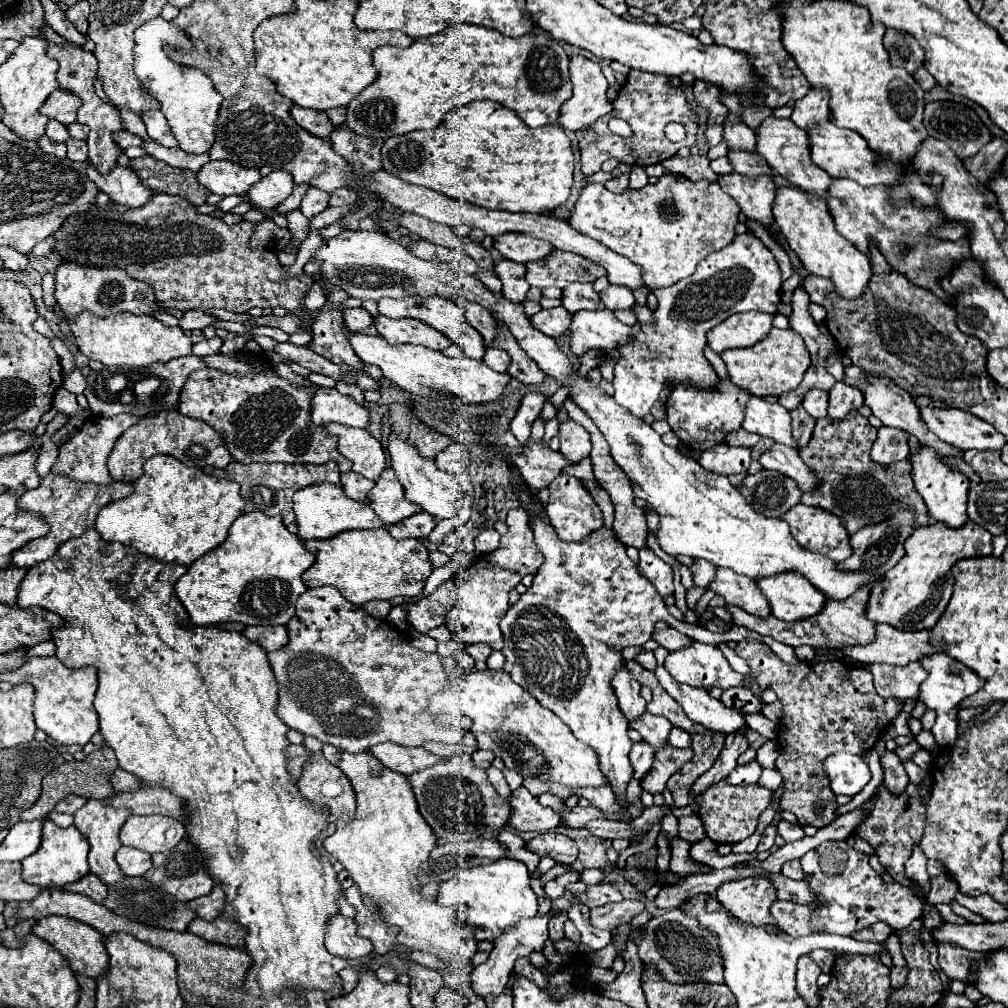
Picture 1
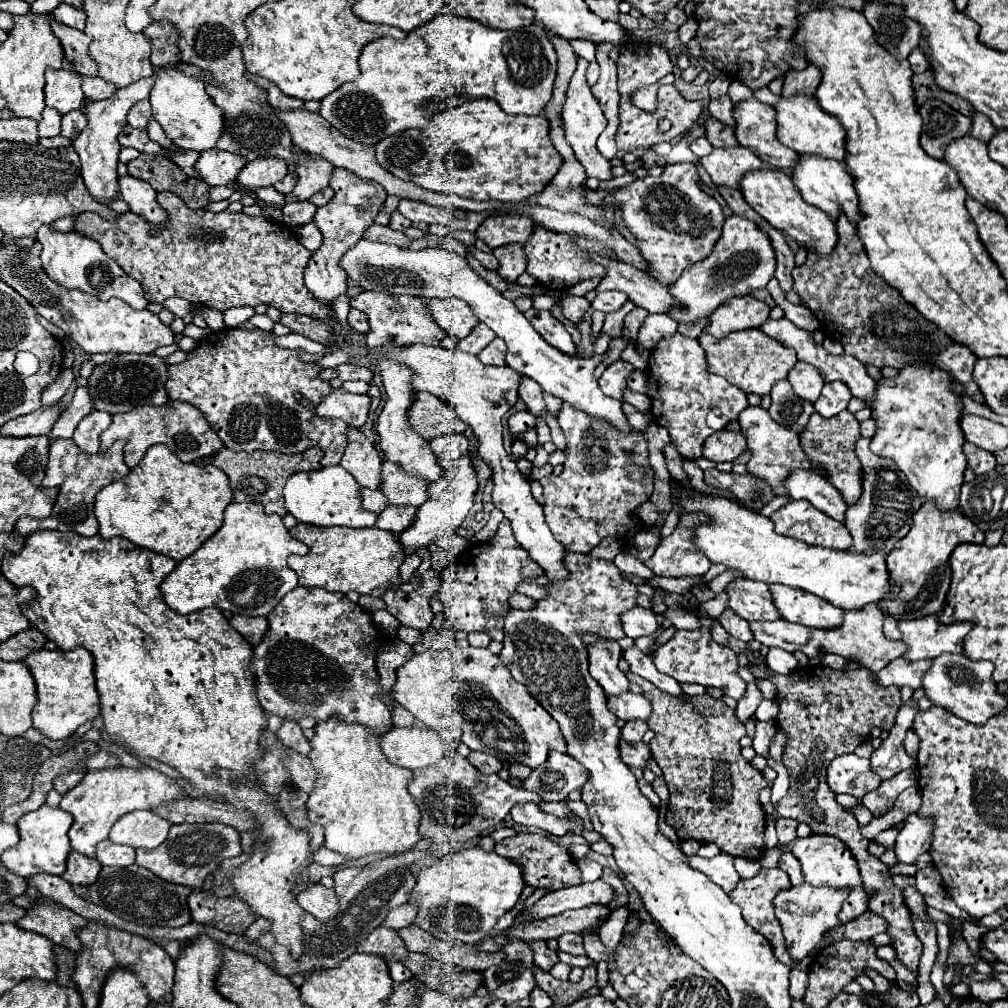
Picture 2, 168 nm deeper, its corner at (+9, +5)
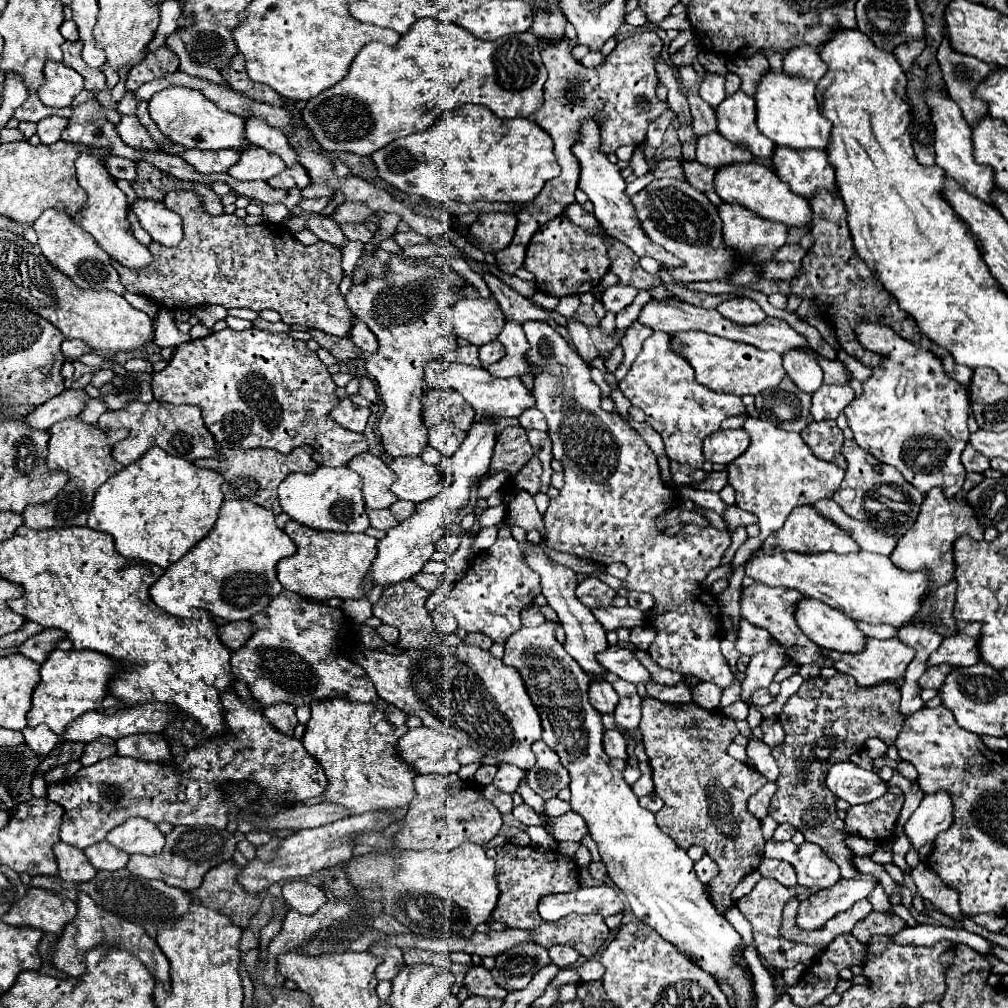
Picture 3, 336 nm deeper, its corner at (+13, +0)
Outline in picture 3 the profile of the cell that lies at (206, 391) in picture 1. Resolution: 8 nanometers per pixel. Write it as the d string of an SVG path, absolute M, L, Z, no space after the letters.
M224 329L224 331L216 331L216 333L210 333L208 337L204 339L194 339L194 341L188 341L188 343L182 343L180 347L176 347L174 351L174 357L168 361L168 365L160 371L160 373L154 373L152 377L152 393L154 393L154 399L156 401L162 401L162 403L172 403L172 405L198 405L202 409L202 419L206 423L206 427L210 429L210 433L214 435L216 443L222 445L222 447L230 447L230 449L254 449L254 447L270 447L270 449L276 449L280 453L290 453L292 449L300 447L300 445L310 445L314 447L313 459L318 465L328 467L340 467L342 465L348 465L348 461L364 451L368 451L368 443L366 443L366 437L362 433L352 433L344 427L340 427L336 421L328 419L330 411L338 405L338 397L334 393L336 385L328 373L328 367L318 359L316 351L310 351L306 347L304 341L298 341L298 339L292 339L288 333L270 333L270 331L262 331L262 329L244 329L244 331L234 331L234 329Z

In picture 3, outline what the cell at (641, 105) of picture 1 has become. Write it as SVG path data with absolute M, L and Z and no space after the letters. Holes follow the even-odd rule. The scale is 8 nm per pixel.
M640 31L618 41L616 49L606 57L606 61L590 69L572 57L572 45L566 37L562 37L560 41L538 39L538 45L542 61L548 69L548 81L544 85L544 105L538 109L538 113L532 113L530 119L546 133L550 133L554 141L554 155L558 157L562 173L556 179L550 179L550 183L542 187L540 195L522 207L522 211L516 215L518 227L512 243L496 253L498 267L510 275L522 267L528 241L538 231L538 227L562 215L566 207L576 201L574 191L578 187L580 167L578 159L572 155L572 145L580 139L580 121L584 121L586 117L598 117L602 113L600 151L608 155L622 145L640 145L646 139L648 125L668 109L666 103L656 99L658 77L654 61L662 51L662 39L654 31ZM642 99L648 101L648 111L642 109Z

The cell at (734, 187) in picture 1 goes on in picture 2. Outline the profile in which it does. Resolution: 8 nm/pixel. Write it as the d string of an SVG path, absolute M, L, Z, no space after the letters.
M736 146L736 148L714 148L710 156L702 158L700 164L710 174L712 182L718 186L730 186L740 190L740 180L752 172L760 170L764 164L762 160L748 148Z

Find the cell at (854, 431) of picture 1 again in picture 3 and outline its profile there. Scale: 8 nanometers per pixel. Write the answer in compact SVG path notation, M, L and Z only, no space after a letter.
M826 419L826 421L818 421L818 423L814 421L814 423L810 423L810 425L802 431L802 439L808 443L808 447L812 449L812 453L814 453L818 459L836 463L838 467L846 469L846 461L844 461L844 457L840 455L844 437L842 437L842 431L838 429L836 421Z

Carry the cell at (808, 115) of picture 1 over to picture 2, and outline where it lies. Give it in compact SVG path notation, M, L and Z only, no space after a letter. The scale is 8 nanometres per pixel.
M808 64L808 68L800 70L800 72L792 72L792 74L786 74L784 78L784 88L782 88L782 96L784 98L794 98L798 94L804 94L804 96L814 96L818 84L822 80L822 74L816 66Z

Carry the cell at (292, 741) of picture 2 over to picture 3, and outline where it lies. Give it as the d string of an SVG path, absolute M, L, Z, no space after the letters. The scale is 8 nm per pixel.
M276 703L274 707L266 707L264 715L284 735L294 735L294 727L296 727L298 719L296 719L294 707L290 707L290 703Z

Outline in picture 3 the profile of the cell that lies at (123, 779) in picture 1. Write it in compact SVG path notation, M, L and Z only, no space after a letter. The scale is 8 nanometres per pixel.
M94 739L94 743L88 743L80 763L82 765L94 765L100 759L106 759L110 755L116 755L116 741L114 739Z

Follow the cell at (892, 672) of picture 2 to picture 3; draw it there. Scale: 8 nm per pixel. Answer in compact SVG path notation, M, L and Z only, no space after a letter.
M936 665L936 667L928 667L928 671L920 677L920 687L922 689L928 689L928 687L932 687L932 689L940 689L942 687L942 683L946 681L946 675L950 673L950 671L954 671L954 667L950 667L950 665Z

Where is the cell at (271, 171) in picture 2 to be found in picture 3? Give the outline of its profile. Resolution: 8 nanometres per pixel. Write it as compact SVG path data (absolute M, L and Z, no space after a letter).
M250 145L246 151L242 151L240 161L230 167L230 175L240 179L240 181L268 181L270 177L282 173L286 169L286 165L282 163L282 159L262 147L254 147Z

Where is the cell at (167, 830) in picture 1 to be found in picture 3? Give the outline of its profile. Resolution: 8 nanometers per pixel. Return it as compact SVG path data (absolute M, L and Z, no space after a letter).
M132 817L126 823L114 827L106 841L114 847L126 851L128 855L142 853L142 855L158 855L164 847L164 835L158 827L142 817Z

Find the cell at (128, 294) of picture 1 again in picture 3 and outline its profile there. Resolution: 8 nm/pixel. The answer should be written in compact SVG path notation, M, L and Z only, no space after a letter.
M48 209L42 217L36 219L36 223L32 225L36 235L38 235L38 245L42 249L42 255L46 255L46 259L62 273L66 273L80 289L110 289L118 295L124 295L124 287L120 283L120 277L116 273L116 269L112 267L110 257L98 247L98 243L94 241L94 237L90 237L90 233L82 231L82 227L78 227L74 223L74 219L70 215L66 215L66 211L58 211L58 209Z

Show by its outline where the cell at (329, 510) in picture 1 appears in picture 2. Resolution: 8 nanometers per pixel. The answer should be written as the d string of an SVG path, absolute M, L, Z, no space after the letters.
M342 466L320 468L314 472L292 474L284 486L286 510L304 524L312 526L350 526L350 528L368 528L374 526L376 514L370 514L362 508L360 486L350 472Z

